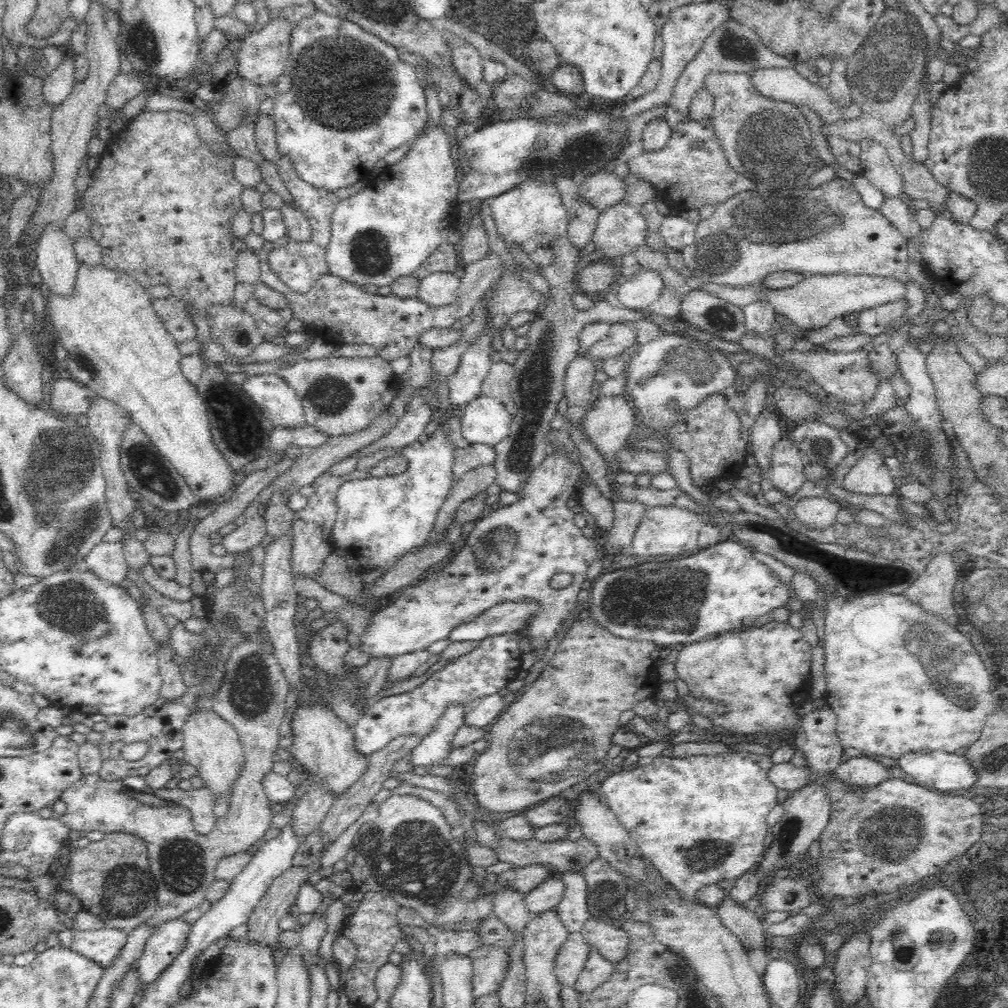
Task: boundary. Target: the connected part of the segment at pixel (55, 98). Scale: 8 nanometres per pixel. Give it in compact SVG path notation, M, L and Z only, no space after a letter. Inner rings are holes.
M74 59L64 60L43 79L43 99L57 107L68 98L76 83Z

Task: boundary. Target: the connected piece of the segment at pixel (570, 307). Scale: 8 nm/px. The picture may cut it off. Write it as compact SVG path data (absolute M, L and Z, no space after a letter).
M567 236L556 240L551 246L554 264L541 268L540 275L548 281L550 296L545 311L532 321L527 332L528 347L519 352L513 363L513 374L509 382L511 396L517 411L512 417L508 437L495 444L496 458L493 462L497 478L495 482L502 491L518 492L527 478L548 453L546 438L550 430L550 420L558 412L558 402L564 396L564 375L572 359L580 349L578 335L585 324L591 322L638 322L644 320L640 311L630 310L622 306L615 307L603 300L594 311L575 308L572 293L575 290L576 265L580 249L569 242Z

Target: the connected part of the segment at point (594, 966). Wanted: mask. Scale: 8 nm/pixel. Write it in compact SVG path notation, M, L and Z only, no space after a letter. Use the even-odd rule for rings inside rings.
M588 944L588 949L590 949L590 952L588 952L585 968L580 973L574 986L575 991L580 995L592 992L595 988L604 984L614 973L615 968L615 964L606 960L596 948Z

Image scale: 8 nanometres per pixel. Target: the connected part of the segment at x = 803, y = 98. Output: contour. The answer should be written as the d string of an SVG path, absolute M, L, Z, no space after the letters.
M794 67L758 68L758 70L754 70L754 72L750 72L749 74L754 89L766 98L774 101L792 103L796 107L807 106L812 112L818 114L826 125L845 120L845 118L843 118L843 107L836 104L831 99L831 96L828 96L826 89L820 87L817 82L813 83L812 80L810 81L808 78L802 77Z

